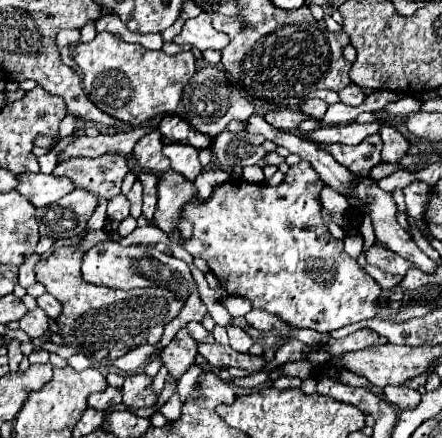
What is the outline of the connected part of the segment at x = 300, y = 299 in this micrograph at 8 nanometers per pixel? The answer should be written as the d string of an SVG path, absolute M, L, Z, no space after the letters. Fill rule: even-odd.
M298 162L296 166L290 166L286 178L278 186L228 180L214 186L208 200L200 200L198 194L194 194L182 206L180 216L192 222L194 232L188 240L182 240L178 230L174 230L170 240L186 248L194 258L204 258L228 294L244 296L252 302L254 310L276 314L296 328L332 332L336 328L374 318L380 288L376 280L370 278L358 266L358 262L344 252L344 244L338 242L324 226L318 198L322 186L322 180L309 162Z

